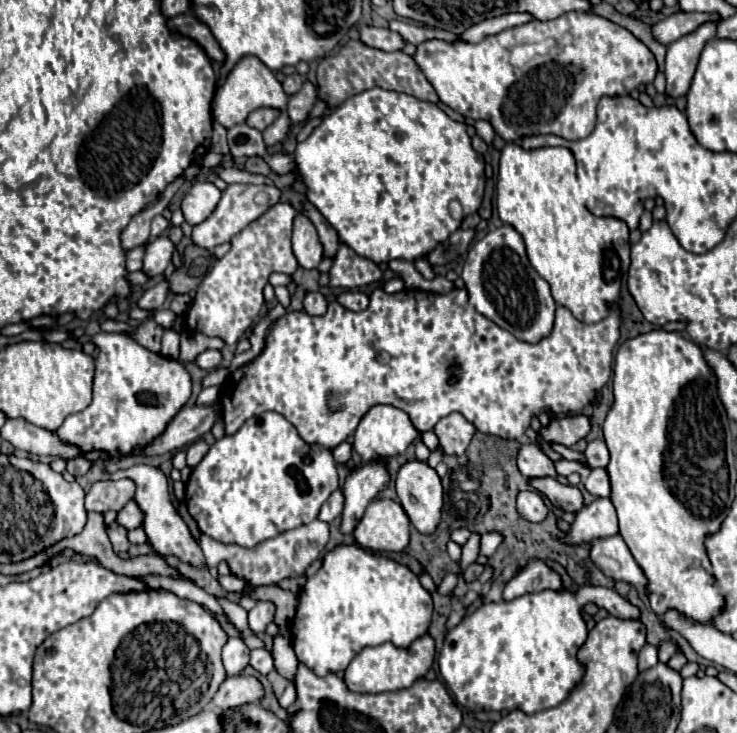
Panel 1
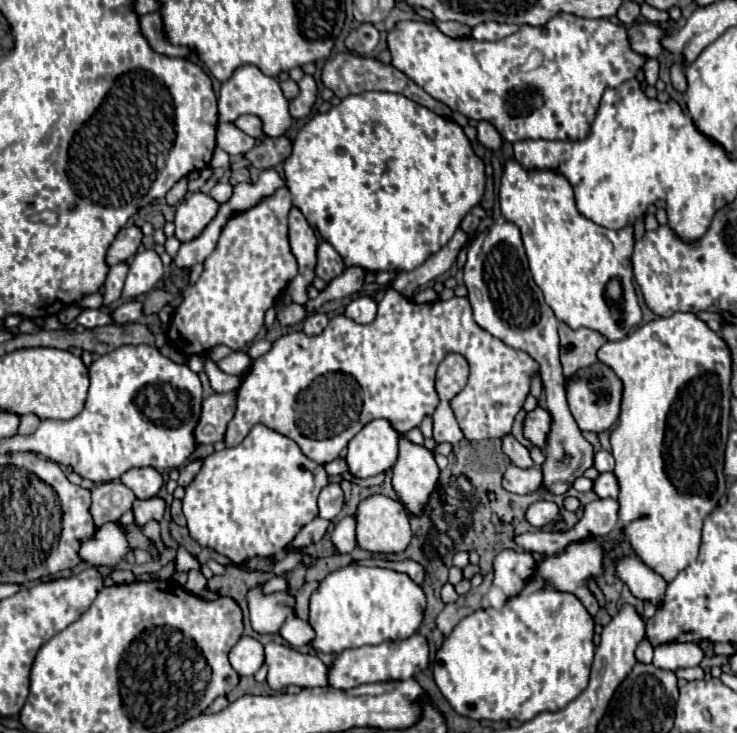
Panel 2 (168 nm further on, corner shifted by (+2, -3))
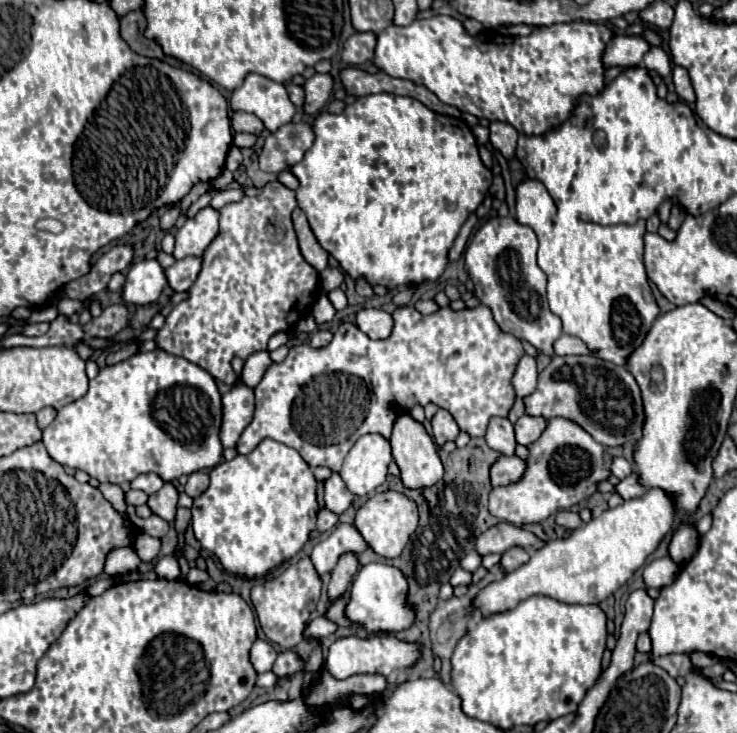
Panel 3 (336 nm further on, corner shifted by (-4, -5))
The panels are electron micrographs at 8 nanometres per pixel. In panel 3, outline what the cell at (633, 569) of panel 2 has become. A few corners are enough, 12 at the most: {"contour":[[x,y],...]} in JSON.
{"contour":[[671,557],[653,559],[643,579],[647,587],[667,587],[679,573]]}

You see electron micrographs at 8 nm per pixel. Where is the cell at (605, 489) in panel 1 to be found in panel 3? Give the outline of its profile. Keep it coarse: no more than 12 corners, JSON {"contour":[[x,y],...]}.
{"contour":[[639,475],[625,477],[615,491],[623,499],[641,497],[645,487]]}

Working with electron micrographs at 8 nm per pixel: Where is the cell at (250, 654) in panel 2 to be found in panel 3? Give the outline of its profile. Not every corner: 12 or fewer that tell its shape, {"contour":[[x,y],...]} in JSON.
{"contour":[[257,639],[251,647],[251,663],[257,673],[271,671],[277,651]]}

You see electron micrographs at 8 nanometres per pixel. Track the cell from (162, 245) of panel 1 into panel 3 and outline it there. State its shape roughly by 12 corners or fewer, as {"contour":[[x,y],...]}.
{"contour":[[155,259],[133,263],[121,297],[129,305],[157,301],[165,271]]}

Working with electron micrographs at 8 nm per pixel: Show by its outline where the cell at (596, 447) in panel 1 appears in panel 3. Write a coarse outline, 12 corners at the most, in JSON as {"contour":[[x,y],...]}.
{"contour":[[615,457],[611,471],[617,479],[633,473],[633,465],[623,457]]}

